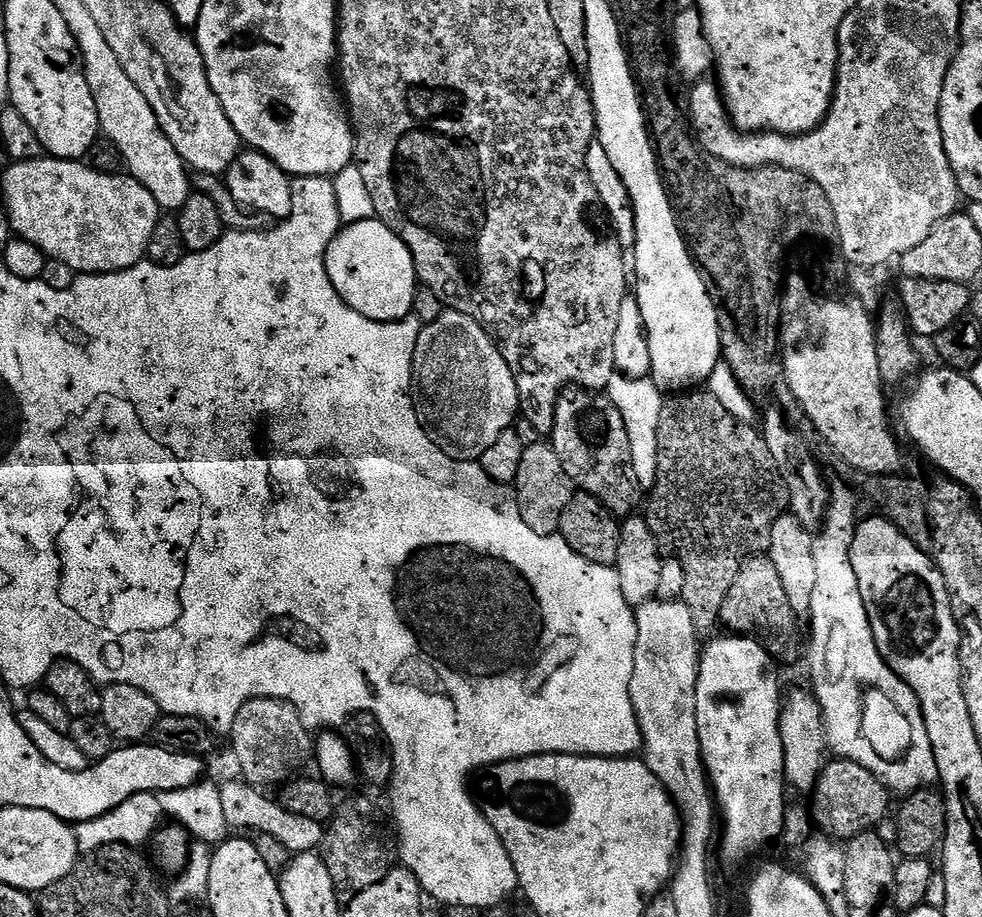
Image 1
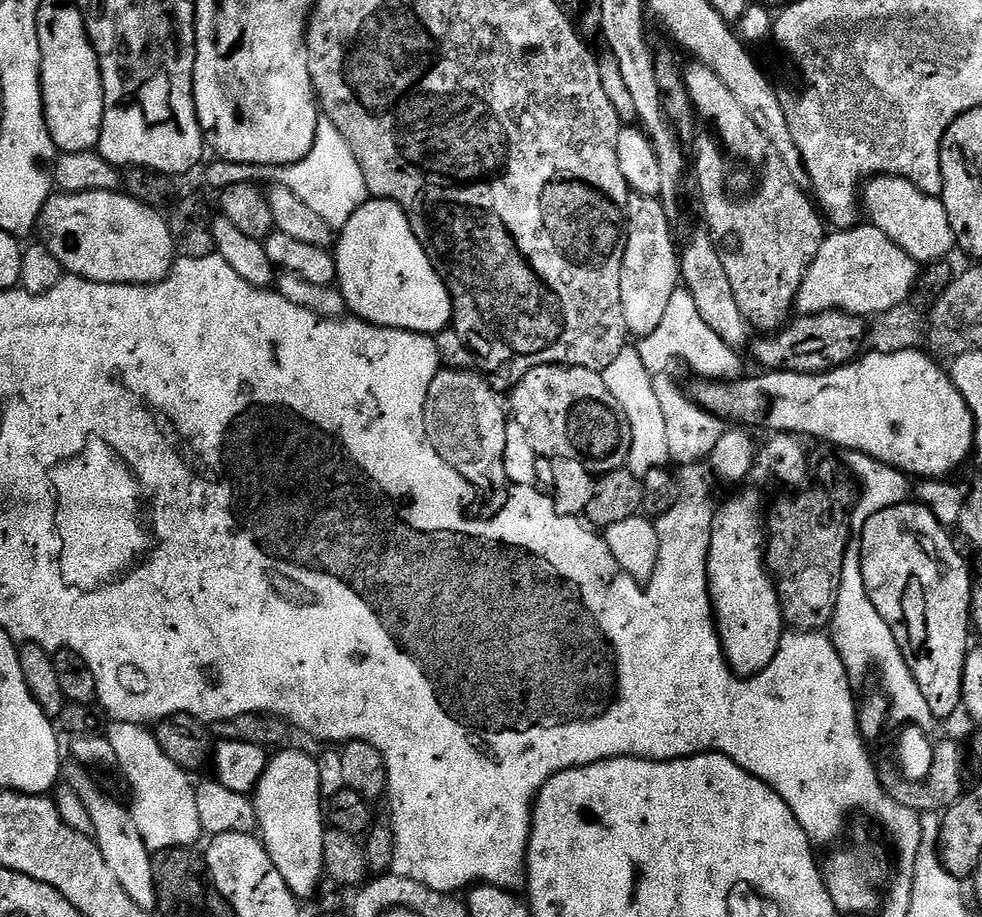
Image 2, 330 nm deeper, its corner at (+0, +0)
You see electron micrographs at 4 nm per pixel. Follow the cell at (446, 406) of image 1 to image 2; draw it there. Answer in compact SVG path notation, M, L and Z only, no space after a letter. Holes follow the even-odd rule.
M444 368L430 382L424 403L424 433L434 450L462 477L465 485L473 484L488 496L507 493L510 488L504 461L510 420L499 399L496 389L483 375L472 370L459 372Z

